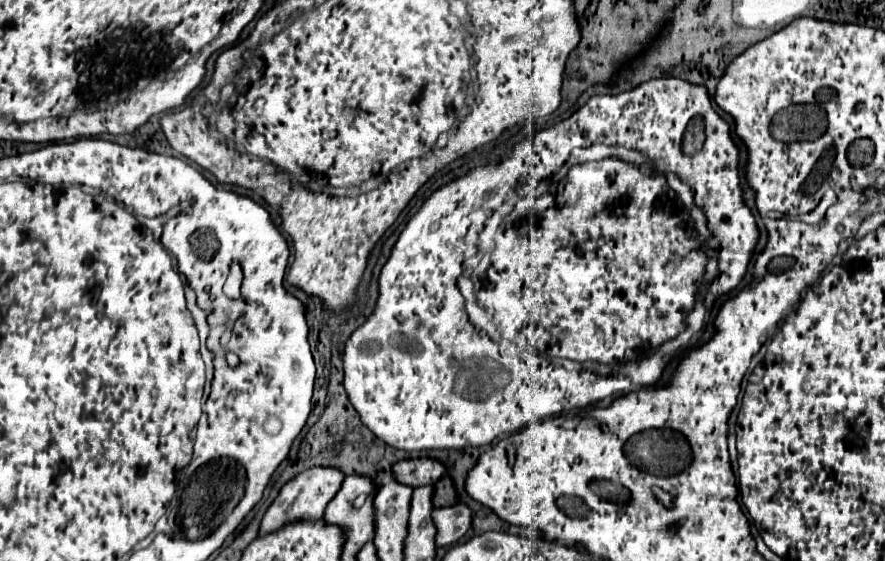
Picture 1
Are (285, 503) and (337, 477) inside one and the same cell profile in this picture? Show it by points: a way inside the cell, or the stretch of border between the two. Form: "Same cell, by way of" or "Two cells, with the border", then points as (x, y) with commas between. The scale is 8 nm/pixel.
Same cell, by way of (296, 486)

